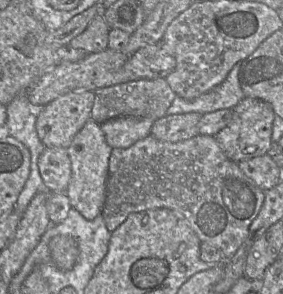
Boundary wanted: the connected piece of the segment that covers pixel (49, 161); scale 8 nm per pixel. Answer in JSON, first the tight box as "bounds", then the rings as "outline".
{"bounds":[38,147,71,193],"outline":[[[46,147],[38,159],[38,167],[49,192],[65,193],[71,178],[68,148]]]}

